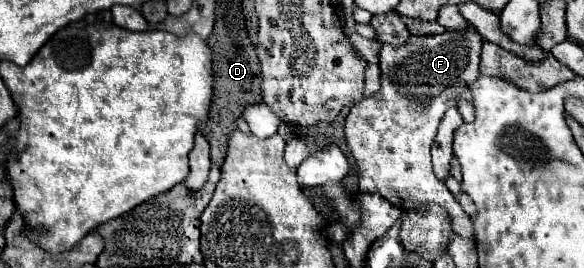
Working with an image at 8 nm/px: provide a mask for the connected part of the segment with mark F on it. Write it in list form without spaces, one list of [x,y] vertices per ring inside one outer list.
[[[470,25],[464,31],[444,31],[438,35],[412,35],[406,45],[402,47],[392,47],[392,45],[382,45],[380,51],[380,69],[382,69],[382,89],[380,89],[380,99],[366,97],[358,105],[354,105],[346,117],[344,123],[344,137],[346,145],[356,161],[358,167],[358,177],[360,177],[360,191],[378,191],[382,197],[386,197],[394,207],[406,211],[412,209],[414,205],[428,205],[428,203],[438,203],[442,205],[450,217],[452,217],[452,229],[456,235],[462,239],[472,239],[474,237],[474,225],[472,219],[464,213],[456,197],[448,191],[448,187],[434,177],[432,163],[430,163],[430,147],[436,137],[440,119],[444,117],[446,109],[456,107],[460,93],[472,85],[480,71],[480,49],[482,49],[482,35]]]

